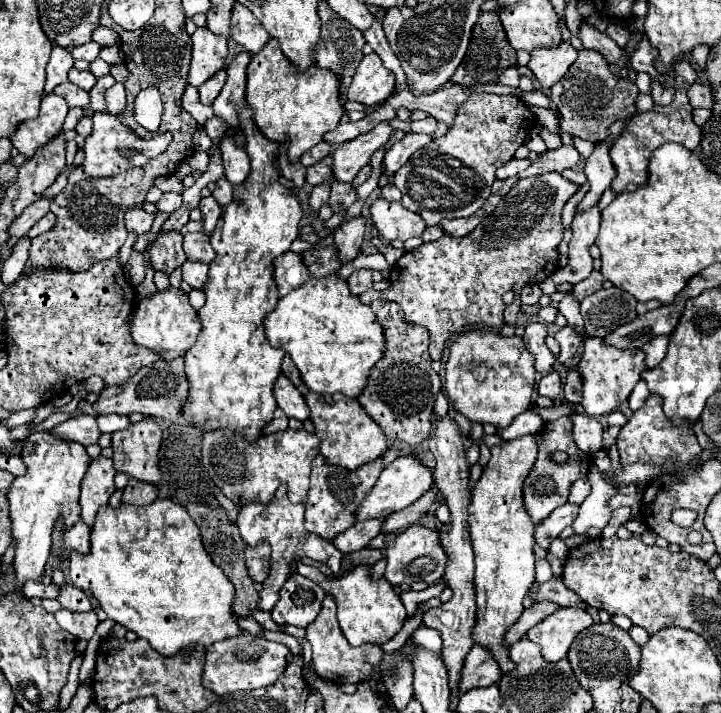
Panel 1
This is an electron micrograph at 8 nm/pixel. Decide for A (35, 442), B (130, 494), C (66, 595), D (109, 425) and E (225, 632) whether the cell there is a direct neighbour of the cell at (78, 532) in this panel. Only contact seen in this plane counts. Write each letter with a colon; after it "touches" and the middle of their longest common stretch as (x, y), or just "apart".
A: touches (72, 524)
B: apart
C: apart
D: apart
E: touches (78, 551)

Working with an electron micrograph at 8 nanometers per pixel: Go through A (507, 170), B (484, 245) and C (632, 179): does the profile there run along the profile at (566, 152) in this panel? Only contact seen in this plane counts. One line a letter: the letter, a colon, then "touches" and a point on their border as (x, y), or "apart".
A: touches (524, 170)
B: touches (539, 173)
C: apart

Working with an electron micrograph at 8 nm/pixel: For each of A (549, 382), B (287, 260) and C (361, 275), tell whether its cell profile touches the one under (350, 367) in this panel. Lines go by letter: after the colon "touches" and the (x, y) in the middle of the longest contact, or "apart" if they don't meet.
A: apart
B: touches (296, 288)
C: touches (350, 290)

